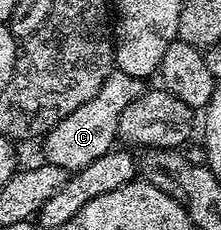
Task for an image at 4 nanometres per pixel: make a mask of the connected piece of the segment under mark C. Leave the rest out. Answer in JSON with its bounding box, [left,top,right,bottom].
[41,71,143,171]

